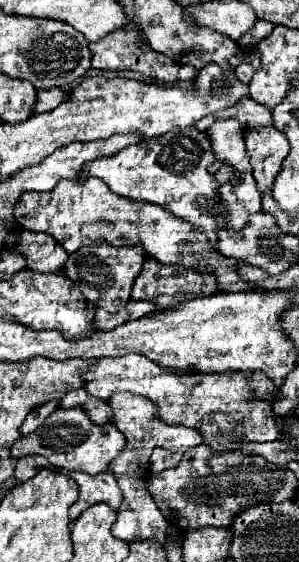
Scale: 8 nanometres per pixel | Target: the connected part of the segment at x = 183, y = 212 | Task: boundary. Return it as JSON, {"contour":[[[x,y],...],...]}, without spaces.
{"contour":[[[197,128],[171,130],[163,136],[155,136],[149,140],[141,140],[139,144],[127,146],[115,156],[89,162],[83,168],[83,178],[87,176],[101,178],[119,196],[159,204],[173,216],[189,222],[193,228],[197,228],[197,232],[203,232],[209,238],[211,246],[217,248],[219,242],[217,214],[207,206],[205,208],[199,206],[199,198],[205,198],[207,202],[217,200],[221,184],[229,182],[231,186],[237,186],[241,184],[241,178],[229,164],[223,164],[219,172],[211,174],[207,168],[213,160],[215,160],[215,152],[211,150],[211,140],[207,132],[201,132]]]}

